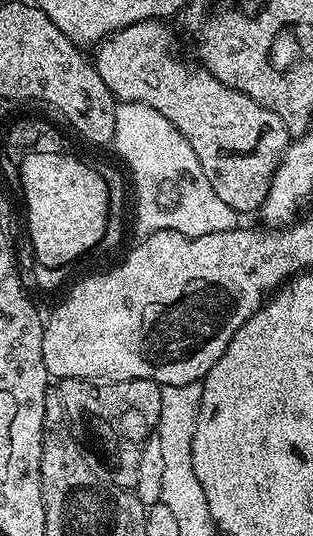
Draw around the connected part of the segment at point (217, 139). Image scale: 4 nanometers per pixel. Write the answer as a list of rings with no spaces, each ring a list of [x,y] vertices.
[[[147,19],[116,31],[106,39],[101,39],[95,48],[95,51],[97,50],[96,59],[94,58],[95,69],[119,102],[150,105],[150,109],[158,109],[158,113],[162,113],[166,121],[176,126],[194,149],[206,173],[206,181],[214,185],[214,193],[218,193],[218,197],[226,201],[230,209],[237,213],[259,212],[260,206],[266,201],[266,193],[270,193],[270,181],[285,151],[288,150],[290,136],[286,125],[278,114],[266,109],[258,101],[246,97],[246,93],[227,87],[225,83],[215,79],[209,71],[203,69],[192,71],[190,64],[175,59],[168,52],[168,46],[172,43],[168,25],[167,22],[158,19]]]

